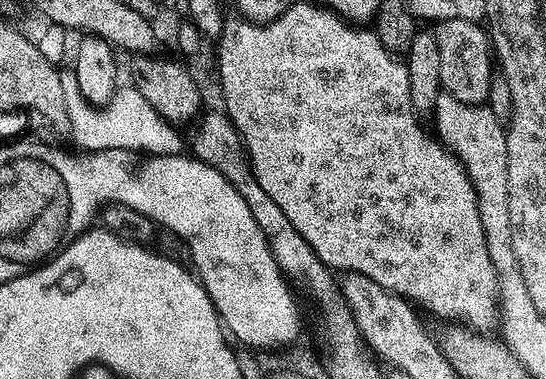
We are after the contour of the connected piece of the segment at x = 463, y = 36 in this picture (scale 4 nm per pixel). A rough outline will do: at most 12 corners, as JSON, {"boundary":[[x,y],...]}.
{"boundary":[[480,22],[434,30],[441,87],[462,104],[487,103],[494,51]]}

